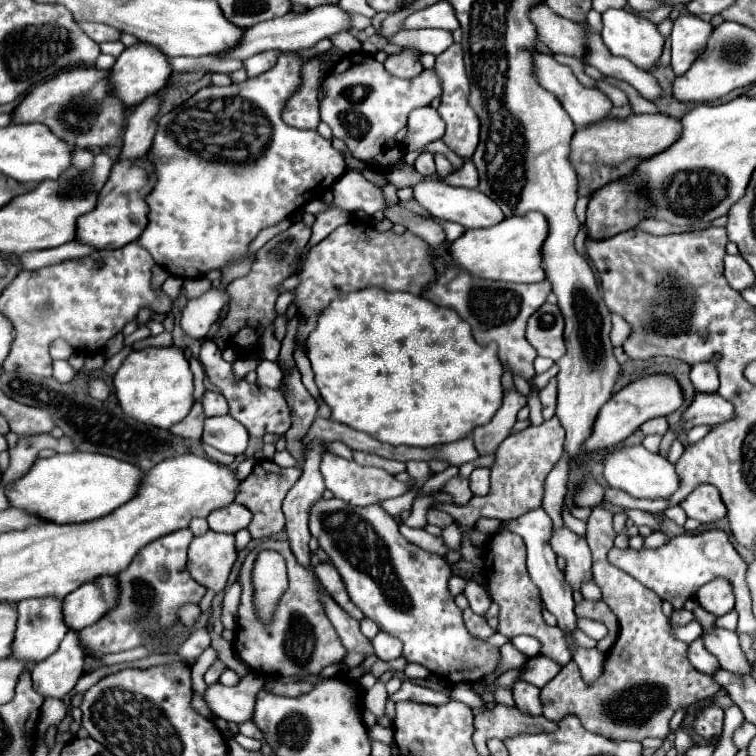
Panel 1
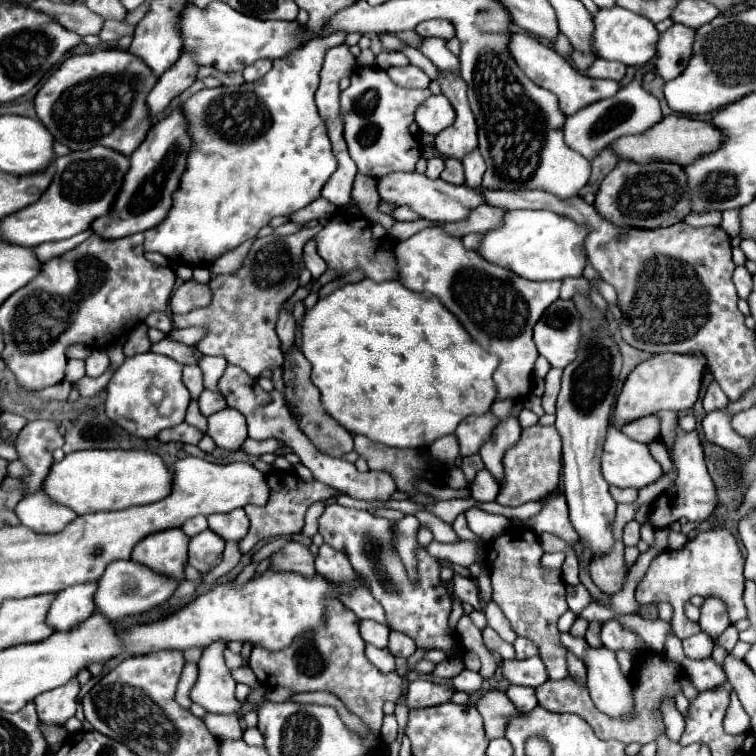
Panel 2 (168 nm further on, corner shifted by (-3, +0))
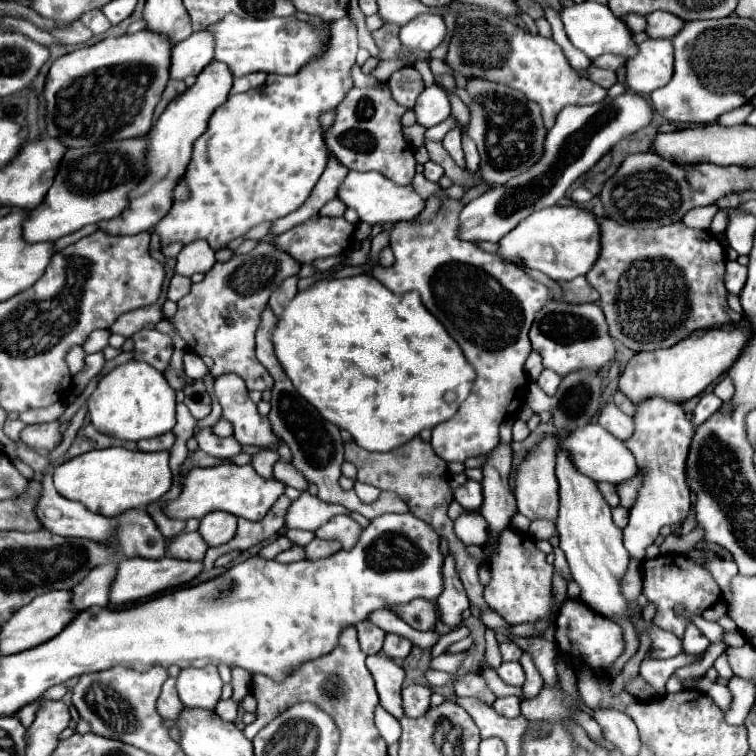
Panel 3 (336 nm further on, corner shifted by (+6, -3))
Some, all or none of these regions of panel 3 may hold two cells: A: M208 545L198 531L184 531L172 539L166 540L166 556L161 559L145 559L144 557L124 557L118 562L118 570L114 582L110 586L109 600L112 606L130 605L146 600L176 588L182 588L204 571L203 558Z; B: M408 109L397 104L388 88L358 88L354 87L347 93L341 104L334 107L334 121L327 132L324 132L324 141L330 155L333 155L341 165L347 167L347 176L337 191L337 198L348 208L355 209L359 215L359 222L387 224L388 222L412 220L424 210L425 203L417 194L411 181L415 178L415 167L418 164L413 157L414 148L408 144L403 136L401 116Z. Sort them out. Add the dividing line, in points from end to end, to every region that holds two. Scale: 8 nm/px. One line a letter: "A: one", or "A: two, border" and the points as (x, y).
A: two, border (167, 555), (185, 560), (202, 560)
B: two, border (348, 170), (377, 170), (395, 183), (402, 185), (410, 184)

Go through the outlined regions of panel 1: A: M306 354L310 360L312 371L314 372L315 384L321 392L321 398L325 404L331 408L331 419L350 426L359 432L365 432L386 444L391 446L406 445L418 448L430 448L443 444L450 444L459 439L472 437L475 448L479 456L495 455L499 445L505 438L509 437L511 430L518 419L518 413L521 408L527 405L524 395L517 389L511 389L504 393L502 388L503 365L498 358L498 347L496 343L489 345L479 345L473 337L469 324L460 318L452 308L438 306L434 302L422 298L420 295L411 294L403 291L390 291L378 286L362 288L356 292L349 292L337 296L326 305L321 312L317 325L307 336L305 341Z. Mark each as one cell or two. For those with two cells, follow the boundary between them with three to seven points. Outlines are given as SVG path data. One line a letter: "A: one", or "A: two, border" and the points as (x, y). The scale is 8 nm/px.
A: two, border (504, 393), (501, 403), (492, 417), (487, 423), (476, 426), (472, 430), (471, 435)

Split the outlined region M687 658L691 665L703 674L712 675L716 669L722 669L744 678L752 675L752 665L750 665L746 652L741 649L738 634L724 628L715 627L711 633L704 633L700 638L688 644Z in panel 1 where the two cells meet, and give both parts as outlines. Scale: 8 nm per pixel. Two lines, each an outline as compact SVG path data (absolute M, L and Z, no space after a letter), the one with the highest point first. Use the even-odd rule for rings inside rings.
M715 627L711 633L702 634L700 639L703 639L707 651L715 655L715 659L719 661L720 669L733 672L744 678L752 675L752 665L750 665L746 652L741 649L736 632Z
M697 638L691 644L688 644L687 658L691 665L703 674L712 675L716 669L720 669L719 661L715 659L715 655L707 651L703 639Z

